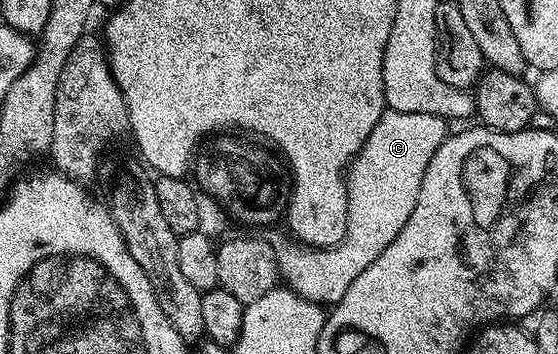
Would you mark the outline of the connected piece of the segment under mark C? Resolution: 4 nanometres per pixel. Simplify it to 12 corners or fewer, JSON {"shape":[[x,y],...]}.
{"shape":[[387,109],[348,167],[335,246],[278,242],[281,281],[319,304],[408,224],[447,119]]}

